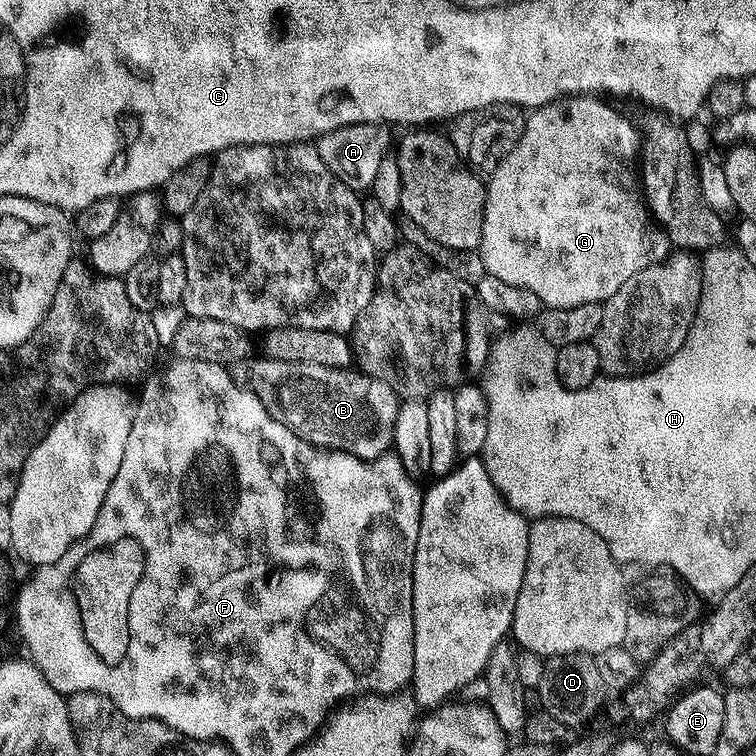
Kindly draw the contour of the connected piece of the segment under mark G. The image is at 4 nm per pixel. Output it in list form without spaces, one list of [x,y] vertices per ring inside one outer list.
[[[573,94],[552,100],[540,108],[533,108],[524,117],[524,129],[518,142],[502,158],[502,162],[487,177],[484,193],[484,221],[482,222],[482,242],[479,246],[480,257],[484,263],[484,271],[494,278],[502,278],[502,282],[510,282],[510,286],[526,286],[533,294],[538,294],[541,305],[550,308],[569,308],[583,304],[598,304],[609,300],[634,274],[646,270],[646,266],[656,264],[669,255],[668,235],[659,224],[655,223],[649,213],[648,205],[642,195],[641,185],[637,177],[628,169],[628,163],[638,156],[638,132],[628,125],[627,120],[614,108],[603,104],[590,94]]]

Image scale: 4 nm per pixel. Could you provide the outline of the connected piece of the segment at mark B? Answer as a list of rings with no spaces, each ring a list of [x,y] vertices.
[[[263,358],[245,359],[239,368],[239,379],[266,406],[268,413],[307,444],[321,450],[348,452],[363,460],[383,456],[392,448],[394,422],[401,401],[386,382],[378,382],[378,378],[359,370]]]

